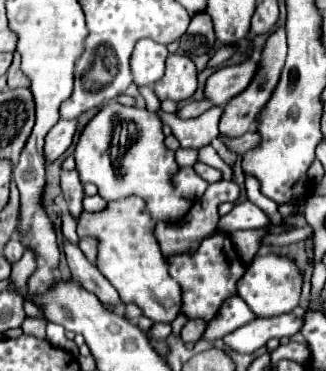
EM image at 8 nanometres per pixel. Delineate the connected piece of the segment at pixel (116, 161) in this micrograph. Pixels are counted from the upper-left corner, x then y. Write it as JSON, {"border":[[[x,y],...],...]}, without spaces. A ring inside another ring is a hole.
{"border":[[[117,101],[105,103],[99,113],[83,127],[75,161],[83,183],[99,187],[99,195],[105,201],[119,201],[127,195],[137,195],[147,203],[149,213],[155,219],[169,221],[179,219],[189,211],[189,201],[179,197],[171,185],[173,173],[179,169],[175,153],[163,145],[163,123],[155,113],[137,107],[125,107]]]}

